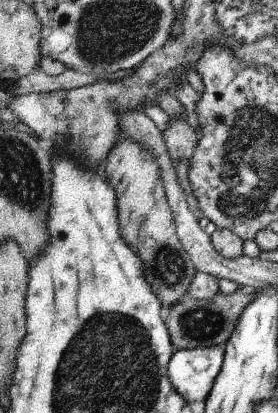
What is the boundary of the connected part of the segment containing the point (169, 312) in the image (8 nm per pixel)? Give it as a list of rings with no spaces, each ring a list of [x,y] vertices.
[[[238,286],[234,294],[218,292],[211,299],[196,300],[189,295],[184,296],[176,304],[169,306],[165,312],[164,319],[173,346],[179,350],[224,345],[236,330],[242,311],[256,300],[256,295],[248,287]]]

